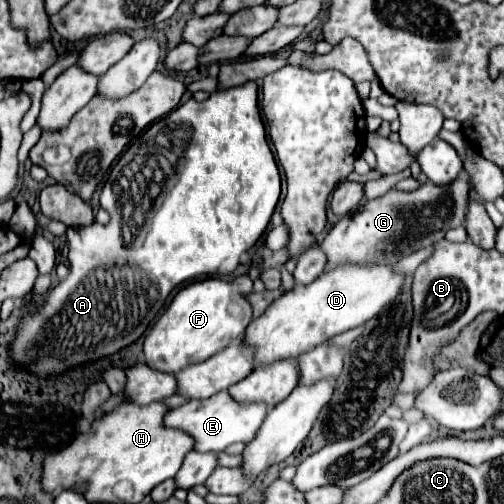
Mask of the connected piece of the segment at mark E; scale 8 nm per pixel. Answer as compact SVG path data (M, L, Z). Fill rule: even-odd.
M217 392L207 400L189 400L165 414L165 428L179 428L193 440L195 452L223 452L233 442L249 442L267 416L265 404L237 404L227 392Z

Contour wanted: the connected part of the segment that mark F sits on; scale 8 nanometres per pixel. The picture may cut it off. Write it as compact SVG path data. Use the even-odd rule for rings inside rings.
M239 276L231 282L207 278L181 288L143 342L145 364L157 372L175 374L185 366L207 360L231 342L239 340L251 322L251 304L245 300L249 292L253 292L249 276Z

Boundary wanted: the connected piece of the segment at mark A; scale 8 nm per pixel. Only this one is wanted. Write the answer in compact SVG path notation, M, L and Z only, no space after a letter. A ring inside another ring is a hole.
M245 82L221 94L213 92L205 102L189 98L171 114L151 124L131 144L161 146L159 150L139 152L133 162L127 148L101 192L101 206L109 212L111 222L107 226L91 224L81 230L67 230L73 270L51 290L45 306L27 314L19 326L11 348L17 368L37 372L39 376L55 376L119 352L147 330L175 286L197 276L231 274L237 268L239 256L265 232L281 190L279 168L265 136L259 107L257 82ZM179 148L185 148L183 156L177 156ZM125 164L131 164L129 174Z

